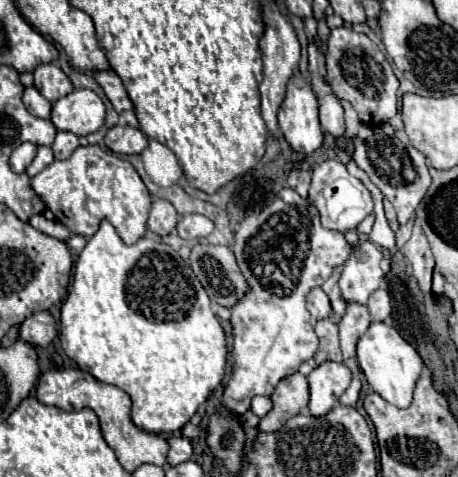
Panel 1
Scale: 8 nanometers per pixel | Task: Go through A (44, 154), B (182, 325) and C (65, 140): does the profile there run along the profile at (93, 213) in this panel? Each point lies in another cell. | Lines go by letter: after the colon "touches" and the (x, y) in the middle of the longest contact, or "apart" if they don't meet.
A: touches (42, 169)
B: touches (116, 232)
C: touches (69, 156)

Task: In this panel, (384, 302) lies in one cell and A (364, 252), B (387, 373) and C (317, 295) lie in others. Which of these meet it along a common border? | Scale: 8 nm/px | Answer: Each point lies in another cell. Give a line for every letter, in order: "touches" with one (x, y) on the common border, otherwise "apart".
A: touches (372, 293)
B: touches (380, 321)
C: apart

